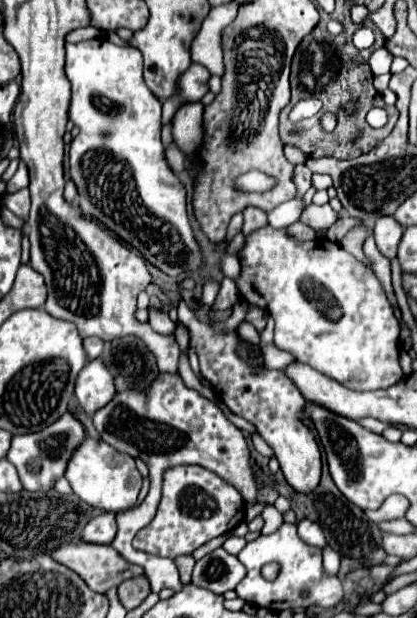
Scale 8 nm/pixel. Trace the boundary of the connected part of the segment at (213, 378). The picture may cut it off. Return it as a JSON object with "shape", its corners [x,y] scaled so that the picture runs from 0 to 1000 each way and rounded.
{"shape":[[[444,487],[429,490],[429,516],[453,529],[458,561],[472,565],[482,607],[506,620],[516,639],[564,672],[592,678],[616,691],[621,704],[659,730],[659,739],[669,743],[688,782],[698,782],[698,788],[717,798],[741,798],[755,791],[755,785],[765,785],[772,748],[760,706],[751,704],[751,697],[722,681],[731,646],[703,623],[703,617],[679,610],[674,600],[607,594],[573,574],[573,558],[583,552],[573,552],[578,545],[568,542],[564,529],[573,519],[583,519],[588,506],[592,506],[592,490],[578,487],[564,490],[559,510],[544,519],[520,519],[496,526],[463,510],[463,503],[444,494]]]}

